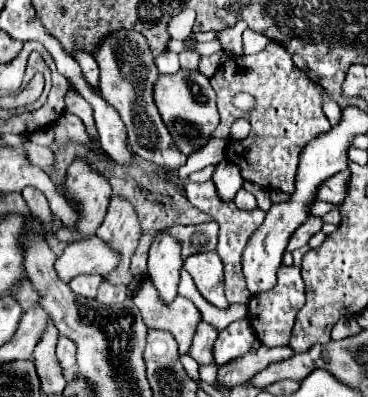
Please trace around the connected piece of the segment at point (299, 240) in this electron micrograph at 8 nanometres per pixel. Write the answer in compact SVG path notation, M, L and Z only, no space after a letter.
M310 216L296 232L294 232L294 236L290 238L290 244L288 244L288 250L292 252L292 250L296 250L296 248L302 248L302 246L306 246L308 244L308 240L316 234L316 232L320 232L322 230L322 218L318 218L318 216Z

